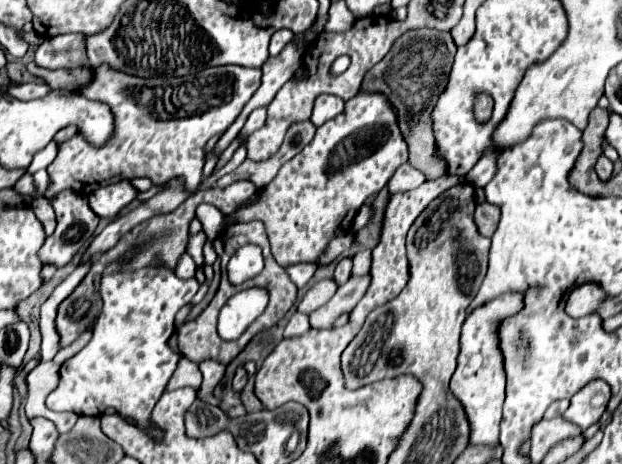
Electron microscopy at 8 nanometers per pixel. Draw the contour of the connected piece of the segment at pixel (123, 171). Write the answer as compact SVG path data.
M107 66L93 68L93 80L81 88L81 94L99 100L111 106L115 116L115 136L101 148L95 148L83 140L83 136L73 136L59 144L59 154L53 164L47 168L51 176L51 184L47 188L47 200L51 200L61 190L69 188L79 194L89 194L89 184L111 184L123 178L151 178L153 184L165 184L171 176L183 176L185 188L195 192L203 180L201 176L201 154L203 146L209 138L223 134L241 114L245 104L251 100L253 92L257 92L261 84L261 70L245 68L245 66L215 66L205 68L197 74L189 74L185 78L155 78L145 80L137 76L129 76Z

